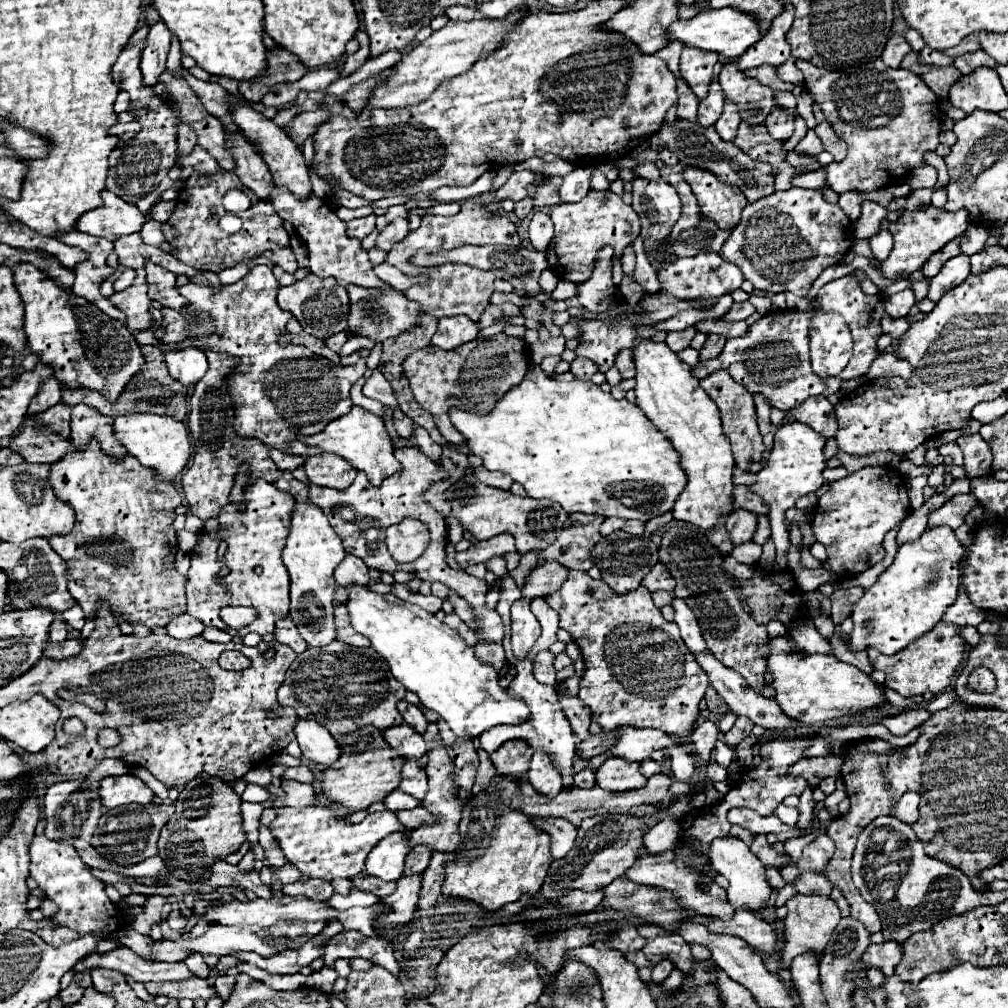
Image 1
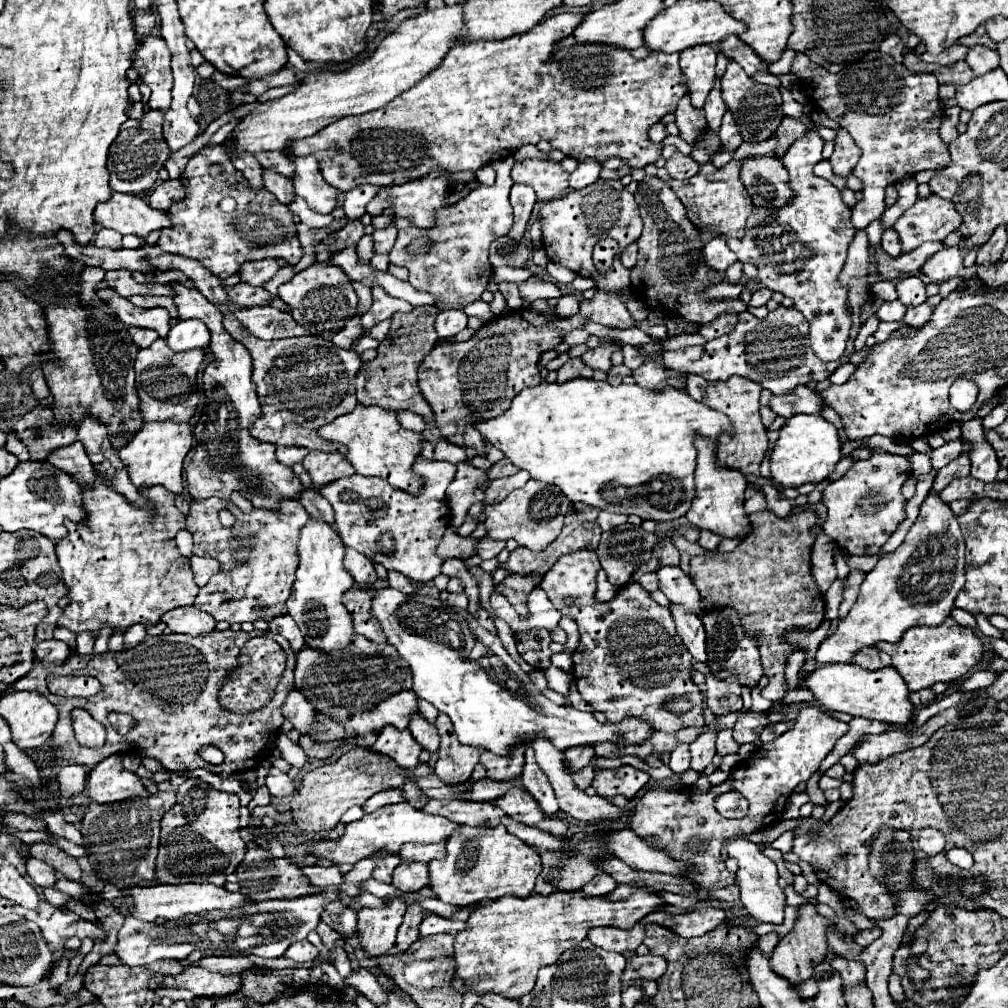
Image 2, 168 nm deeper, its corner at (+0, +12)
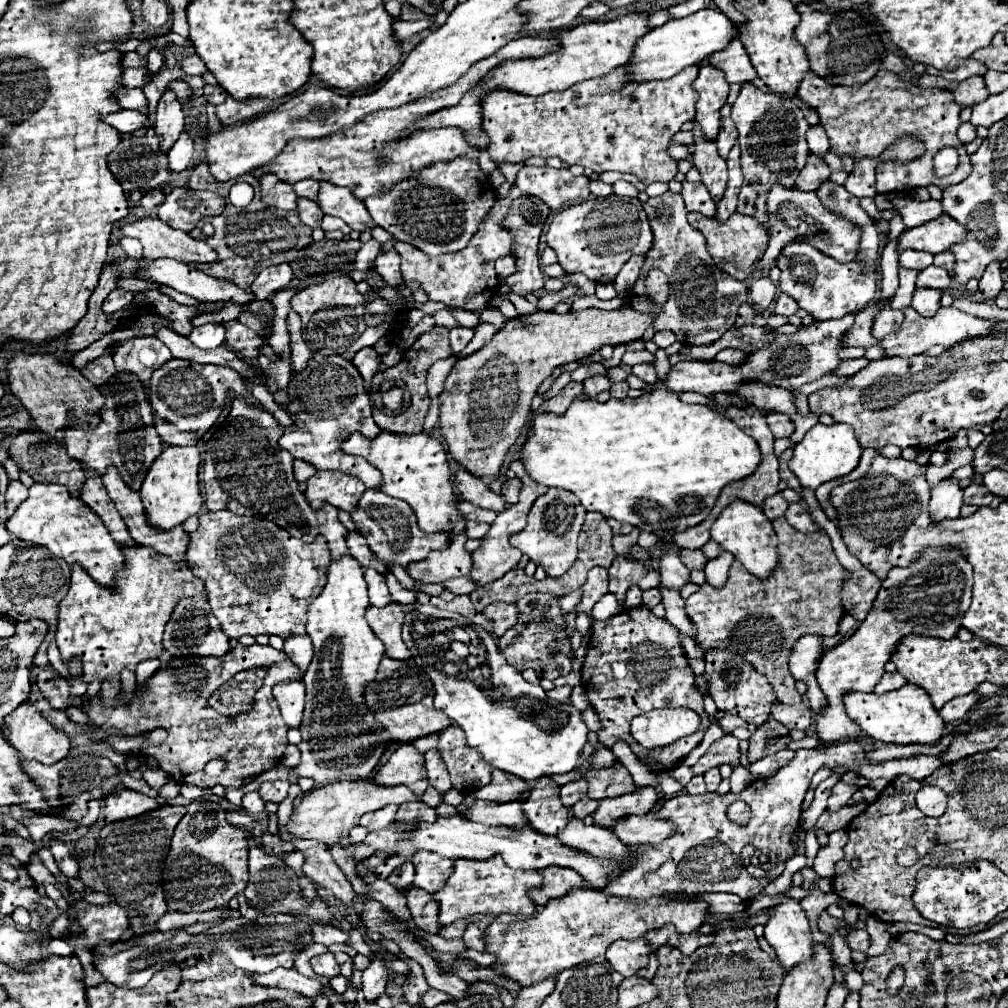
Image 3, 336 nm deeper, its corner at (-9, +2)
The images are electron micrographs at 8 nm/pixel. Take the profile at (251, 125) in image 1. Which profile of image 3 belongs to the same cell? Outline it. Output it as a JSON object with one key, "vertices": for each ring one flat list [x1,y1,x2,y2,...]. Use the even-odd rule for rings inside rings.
{"vertices":[[320,182,320,194,318,194,320,208,336,218,342,218,346,224,350,224,352,230,364,232,366,228,374,228,374,220,364,208,364,202,358,200,348,188,334,186,332,182]]}

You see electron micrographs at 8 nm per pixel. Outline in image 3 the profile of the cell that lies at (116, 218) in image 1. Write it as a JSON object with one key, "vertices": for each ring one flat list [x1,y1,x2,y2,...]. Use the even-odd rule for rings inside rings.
{"vertices":[[142,218,134,224,126,224,122,226,122,234,140,240,144,258,148,260,174,258,184,264,212,264,220,260,204,240,194,240,158,218]]}

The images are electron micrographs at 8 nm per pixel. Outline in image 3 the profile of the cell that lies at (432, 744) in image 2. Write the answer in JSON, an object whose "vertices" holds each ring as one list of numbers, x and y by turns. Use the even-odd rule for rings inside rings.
{"vertices":[[432,750,432,752,426,752,424,758,426,758,426,780,428,780,428,784,432,788,436,788,440,794,448,792,452,788,452,782,450,782,448,770,444,768,444,760,440,760,440,754,436,750]]}

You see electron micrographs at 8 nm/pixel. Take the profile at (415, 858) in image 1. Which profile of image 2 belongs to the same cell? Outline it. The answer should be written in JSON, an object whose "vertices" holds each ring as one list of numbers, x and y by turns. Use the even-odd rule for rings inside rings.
{"vertices":[[401,862,393,872,393,886,403,892,415,892,429,884,429,872,425,862]]}

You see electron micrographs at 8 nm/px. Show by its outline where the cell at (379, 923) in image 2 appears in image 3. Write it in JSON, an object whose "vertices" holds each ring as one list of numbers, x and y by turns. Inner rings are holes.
{"vertices":[[376,954,376,958,372,960,372,964,364,970,362,976,362,994,366,998,366,1002,374,1002,378,996,384,994,388,982,388,966,386,960,382,960,382,956]]}

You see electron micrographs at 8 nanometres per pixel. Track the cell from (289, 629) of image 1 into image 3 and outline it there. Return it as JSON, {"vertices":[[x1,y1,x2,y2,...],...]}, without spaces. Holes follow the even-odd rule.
{"vertices":[[308,634,304,636,290,636,284,640,284,652,288,654,288,658,300,668,300,672,304,674,310,660,312,660,312,640]]}

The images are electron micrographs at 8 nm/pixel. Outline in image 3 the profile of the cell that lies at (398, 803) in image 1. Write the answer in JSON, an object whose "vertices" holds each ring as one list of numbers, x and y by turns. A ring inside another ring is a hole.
{"vertices":[[384,806,380,810,374,810,374,812,368,812,360,818,360,826,368,828,370,832,374,830,382,830,382,828,388,828,392,822,394,822,394,814,396,814,398,806]]}

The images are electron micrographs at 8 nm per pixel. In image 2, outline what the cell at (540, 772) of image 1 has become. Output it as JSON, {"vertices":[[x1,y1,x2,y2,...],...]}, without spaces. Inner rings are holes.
{"vertices":[[527,744,527,750,525,750,525,768,523,768,523,774,521,774,521,784,539,802,539,806,543,806,545,814,555,814,559,810,557,800,555,800,555,792,553,792,547,776,543,774,543,770,537,766,535,754,533,754,529,744]]}

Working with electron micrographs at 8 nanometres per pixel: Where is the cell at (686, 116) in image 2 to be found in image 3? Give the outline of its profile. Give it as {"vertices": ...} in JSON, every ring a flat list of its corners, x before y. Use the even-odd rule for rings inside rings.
{"vertices":[[694,122,692,132,696,134,696,144,694,144,694,152,692,152,692,166,698,168,698,172,702,176,702,184,712,194,714,202,720,202,722,196,724,196,726,180,728,180,726,160,720,158,714,142,702,140,702,132,700,132,696,122]]}

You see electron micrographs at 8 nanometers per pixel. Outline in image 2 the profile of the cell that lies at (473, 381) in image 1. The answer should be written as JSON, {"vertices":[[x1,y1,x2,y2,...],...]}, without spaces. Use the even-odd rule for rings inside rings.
{"vertices":[[599,290,591,300,581,300,581,308,573,318,541,316,541,322,537,322,533,310,519,308,507,316,495,316,465,342,439,342,419,364,419,388,433,408,441,436,451,438,465,424,499,416,507,410,515,394,539,384,537,362,541,354,553,350,565,332,581,328,585,318,609,328,631,328,635,324,623,304,621,292]]}

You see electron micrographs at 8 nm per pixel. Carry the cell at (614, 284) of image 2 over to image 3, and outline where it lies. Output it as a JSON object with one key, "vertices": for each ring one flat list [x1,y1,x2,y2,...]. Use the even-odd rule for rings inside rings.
{"vertices":[[612,194,558,212,548,226,546,242,556,252,558,264,566,274,580,272,594,282,612,282,634,254,644,256,652,248,652,230,638,198]]}

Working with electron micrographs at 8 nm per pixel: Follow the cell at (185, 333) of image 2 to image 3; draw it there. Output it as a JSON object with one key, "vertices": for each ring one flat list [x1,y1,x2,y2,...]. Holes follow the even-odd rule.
{"vertices":[[202,324,202,326,196,326,192,332,190,332,190,340,198,346,198,348,216,348,216,346,222,346,224,344,224,324]]}

